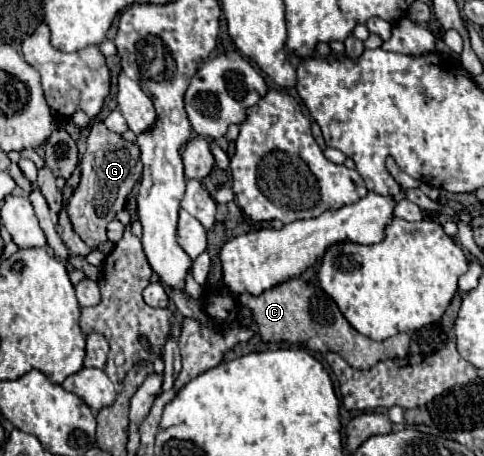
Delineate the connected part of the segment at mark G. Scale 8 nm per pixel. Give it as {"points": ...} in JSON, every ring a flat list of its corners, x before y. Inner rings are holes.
{"points":[[96,122,88,134,88,146,82,156,82,178,80,186,74,190,72,198,66,204,70,222,78,236,88,246,98,246,106,242,106,224,124,208,126,196,142,176,140,150,136,144,126,142,120,134,108,130,104,122],[102,204,102,208,100,208]]}

